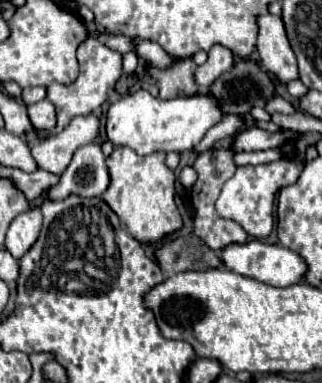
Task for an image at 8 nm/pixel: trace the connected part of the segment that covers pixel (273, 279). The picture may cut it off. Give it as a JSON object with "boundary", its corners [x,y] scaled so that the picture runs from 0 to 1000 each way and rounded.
{"boundary":[[[776,627],[764,637],[708,637],[683,653],[683,674],[708,705],[764,726],[789,726],[832,747],[907,747],[932,736],[950,710],[950,684],[919,658],[863,637],[820,637],[807,627]]]}

